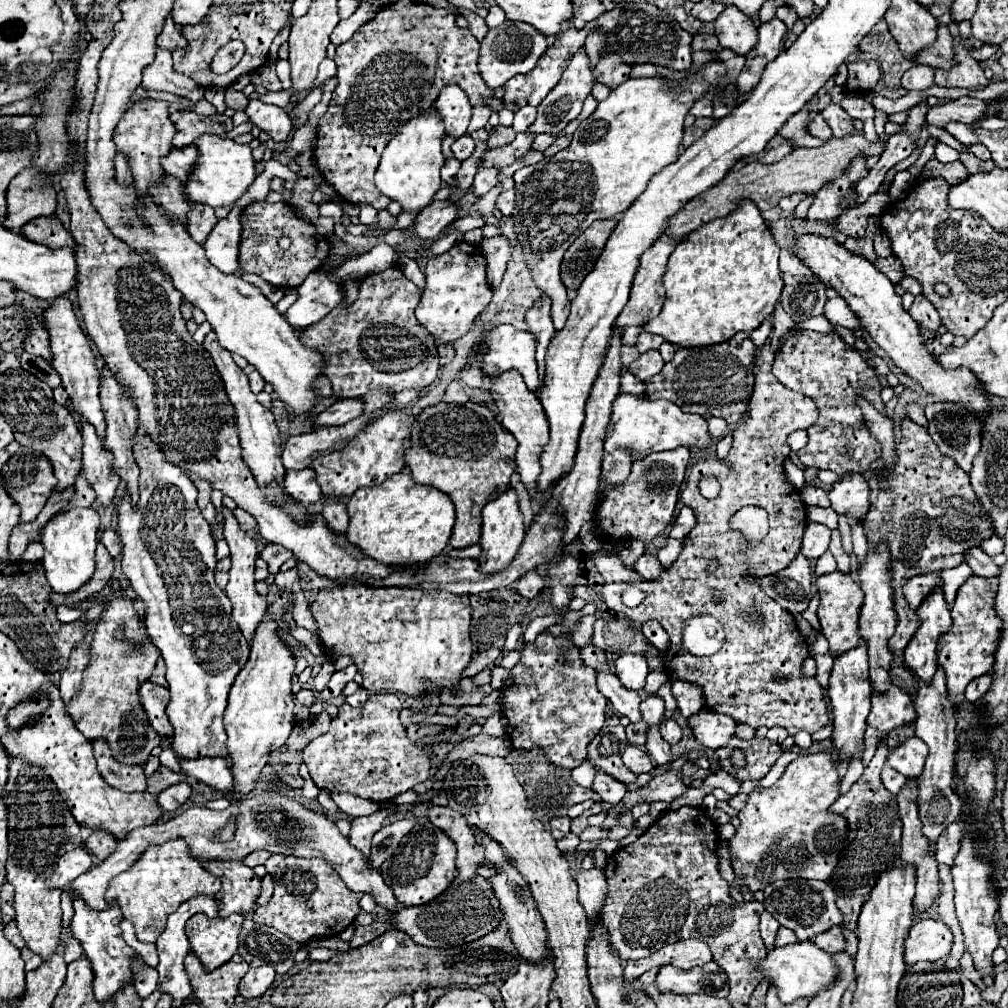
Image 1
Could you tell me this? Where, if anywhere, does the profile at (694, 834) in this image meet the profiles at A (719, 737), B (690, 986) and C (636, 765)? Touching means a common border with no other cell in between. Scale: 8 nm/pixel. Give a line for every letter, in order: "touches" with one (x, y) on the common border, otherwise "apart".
A: apart
B: touches (725, 974)
C: apart

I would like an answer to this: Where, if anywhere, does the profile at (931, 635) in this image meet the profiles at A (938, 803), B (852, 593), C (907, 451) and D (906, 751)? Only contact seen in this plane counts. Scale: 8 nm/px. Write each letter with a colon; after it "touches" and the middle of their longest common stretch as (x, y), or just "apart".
A: touches (930, 680)
B: apart
C: touches (916, 630)
D: apart

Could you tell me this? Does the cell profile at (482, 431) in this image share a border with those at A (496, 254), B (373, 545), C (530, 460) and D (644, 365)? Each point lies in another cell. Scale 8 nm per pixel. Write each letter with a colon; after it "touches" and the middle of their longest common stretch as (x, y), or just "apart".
A: apart
B: touches (445, 494)
C: touches (515, 440)
D: apart

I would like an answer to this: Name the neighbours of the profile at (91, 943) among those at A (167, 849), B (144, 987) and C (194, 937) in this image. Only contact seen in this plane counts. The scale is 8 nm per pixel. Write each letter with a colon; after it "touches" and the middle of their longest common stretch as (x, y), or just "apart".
A: touches (118, 907)
B: touches (132, 969)
C: apart

